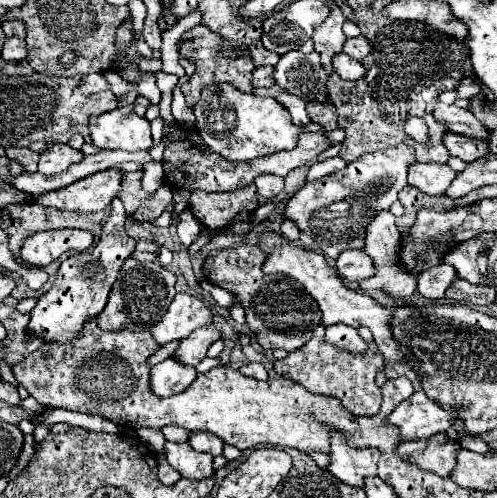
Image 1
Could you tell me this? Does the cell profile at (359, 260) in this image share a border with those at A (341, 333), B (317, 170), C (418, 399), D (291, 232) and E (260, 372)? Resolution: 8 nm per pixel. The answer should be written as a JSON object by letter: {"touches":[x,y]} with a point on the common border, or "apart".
{"A":"apart","B":"apart","C":"apart","D":"apart","E":"apart"}

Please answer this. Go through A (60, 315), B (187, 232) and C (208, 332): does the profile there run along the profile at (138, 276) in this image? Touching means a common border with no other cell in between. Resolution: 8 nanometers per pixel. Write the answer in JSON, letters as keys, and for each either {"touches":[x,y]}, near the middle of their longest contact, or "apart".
{"A":{"touches":[112,285]},"B":"apart","C":"apart"}

